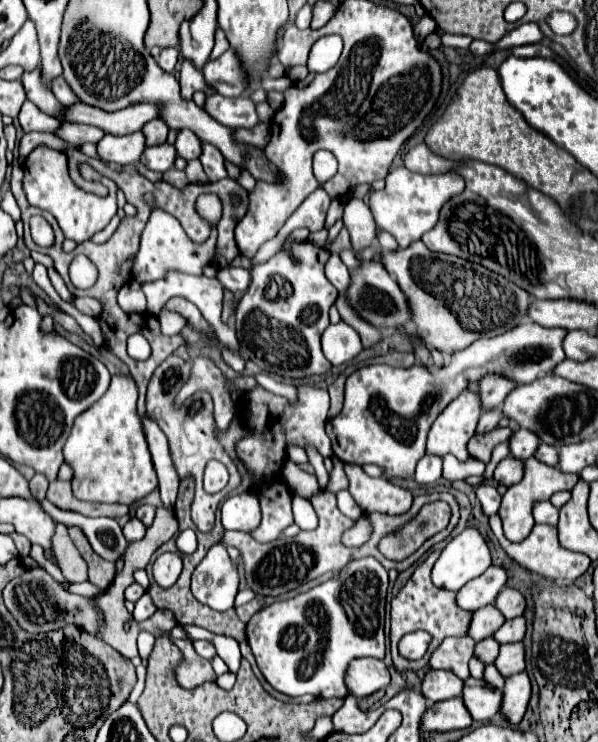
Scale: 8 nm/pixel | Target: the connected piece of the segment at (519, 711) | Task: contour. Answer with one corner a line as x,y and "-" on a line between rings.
519,672
507,678
503,688
503,706
501,712
511,724
519,724
527,712
531,698
531,680
527,672

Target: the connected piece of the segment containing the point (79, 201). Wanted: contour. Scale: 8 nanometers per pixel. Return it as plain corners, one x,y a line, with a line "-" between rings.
39,144
25,158
23,172
25,172
23,190
25,190
25,196
27,196
29,204
51,212
55,216
55,220
59,222
65,238
75,240
77,244
89,240
95,232
105,228
109,224
109,220
117,214
117,198
115,198
117,184
111,182
107,186
109,188
107,196
97,196
93,192
85,192
83,188
79,188
71,180
65,152
59,152
59,150
53,150
49,146
45,146
45,144

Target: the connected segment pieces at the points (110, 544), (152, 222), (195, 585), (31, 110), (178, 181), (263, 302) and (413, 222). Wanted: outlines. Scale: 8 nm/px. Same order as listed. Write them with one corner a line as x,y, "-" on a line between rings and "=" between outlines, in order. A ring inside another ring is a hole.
43,500
39,504
55,522
65,524
67,528
71,528
71,526
81,528
81,532
87,536
91,548
99,556
103,556
105,560
117,562
119,558
125,558
129,542
123,536
117,520
113,520
113,518
89,518
89,516
83,516
79,512
61,510
55,504
51,504
49,500
=
153,208
149,222
146,223
145,230
141,234
141,248
135,256
133,276
137,282
159,280
161,276
167,276
167,272
171,272
171,270
199,276
199,274
203,274
203,268
207,264
215,262
217,254
213,254
213,252
215,252
215,248
203,248
203,244
193,244
187,238
185,230
181,228
181,224
175,216
163,212
161,209
=
215,544
195,568
191,592
201,604
207,604
217,612
225,612
235,606
235,596
239,592
239,572
223,544
=
25,102
19,112
19,124
23,132
49,132
55,134
55,128
59,128
59,120
51,118
49,114
41,112
33,102
=
171,168
171,170
167,170
167,172
163,174
163,180
165,180
167,184
175,186
175,188
185,188
185,186
189,184
185,170
177,170
177,168
=
293,242
291,254
279,250
273,258
257,264
251,270
253,282
237,304
237,338
245,358
251,358
263,372
277,374
287,380
303,380
311,376
323,376
329,372
329,364
319,364
319,336
329,324
329,302
337,300
339,292
325,276
325,250
309,242
-
291,256
299,258
299,266
291,264
=
401,166
401,168
393,168
385,180
387,186
381,192
371,192
369,208
373,212
377,226
391,232
401,248
407,248
411,242
419,240
425,232
429,232
439,218
441,206
451,196
463,192
463,178
457,176
455,172
423,176

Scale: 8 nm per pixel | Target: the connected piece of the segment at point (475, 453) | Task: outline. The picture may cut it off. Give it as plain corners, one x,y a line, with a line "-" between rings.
493,428
491,432
485,432
485,434
475,434
469,444
467,444
467,450
473,458
481,460
483,464
489,464
491,462
491,452
493,448
499,444
499,442
505,442
511,438
511,428

